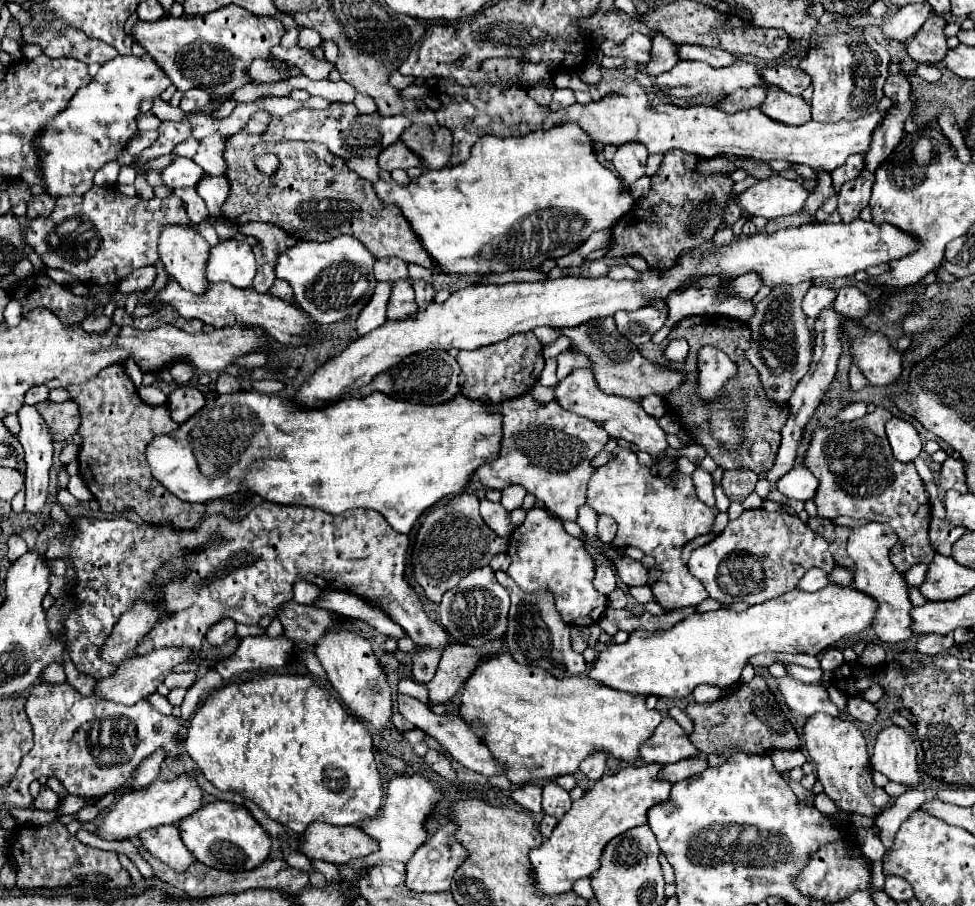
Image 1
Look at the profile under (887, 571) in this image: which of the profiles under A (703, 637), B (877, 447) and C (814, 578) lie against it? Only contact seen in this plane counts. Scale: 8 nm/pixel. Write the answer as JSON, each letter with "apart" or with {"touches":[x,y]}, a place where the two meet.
{"A":{"touches":[872,598]},"B":{"touches":[892,545]},"C":"apart"}

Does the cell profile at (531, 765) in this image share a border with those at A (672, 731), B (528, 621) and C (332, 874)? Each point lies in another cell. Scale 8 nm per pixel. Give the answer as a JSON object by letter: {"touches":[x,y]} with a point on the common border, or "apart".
{"A":{"touches":[650,736]},"B":{"touches":[541,668]},"C":"apart"}

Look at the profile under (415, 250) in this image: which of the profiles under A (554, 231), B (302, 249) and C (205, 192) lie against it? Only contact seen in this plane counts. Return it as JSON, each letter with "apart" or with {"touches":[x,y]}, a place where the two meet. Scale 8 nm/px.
{"A":{"touches":[407,223]},"B":{"touches":[339,236]},"C":{"touches":[227,195]}}

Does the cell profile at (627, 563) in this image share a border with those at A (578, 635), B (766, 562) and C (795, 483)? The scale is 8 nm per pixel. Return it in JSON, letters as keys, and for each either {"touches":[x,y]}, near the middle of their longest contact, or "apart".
{"A":"apart","B":"apart","C":"apart"}

